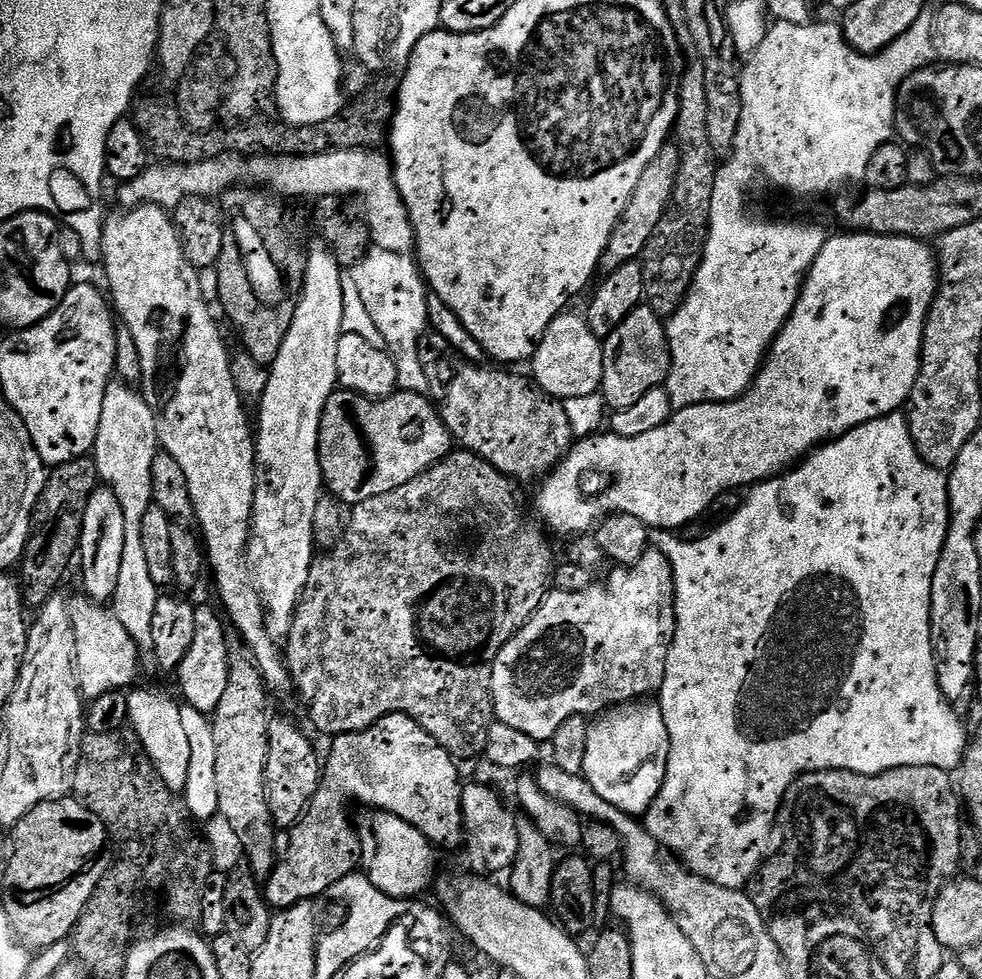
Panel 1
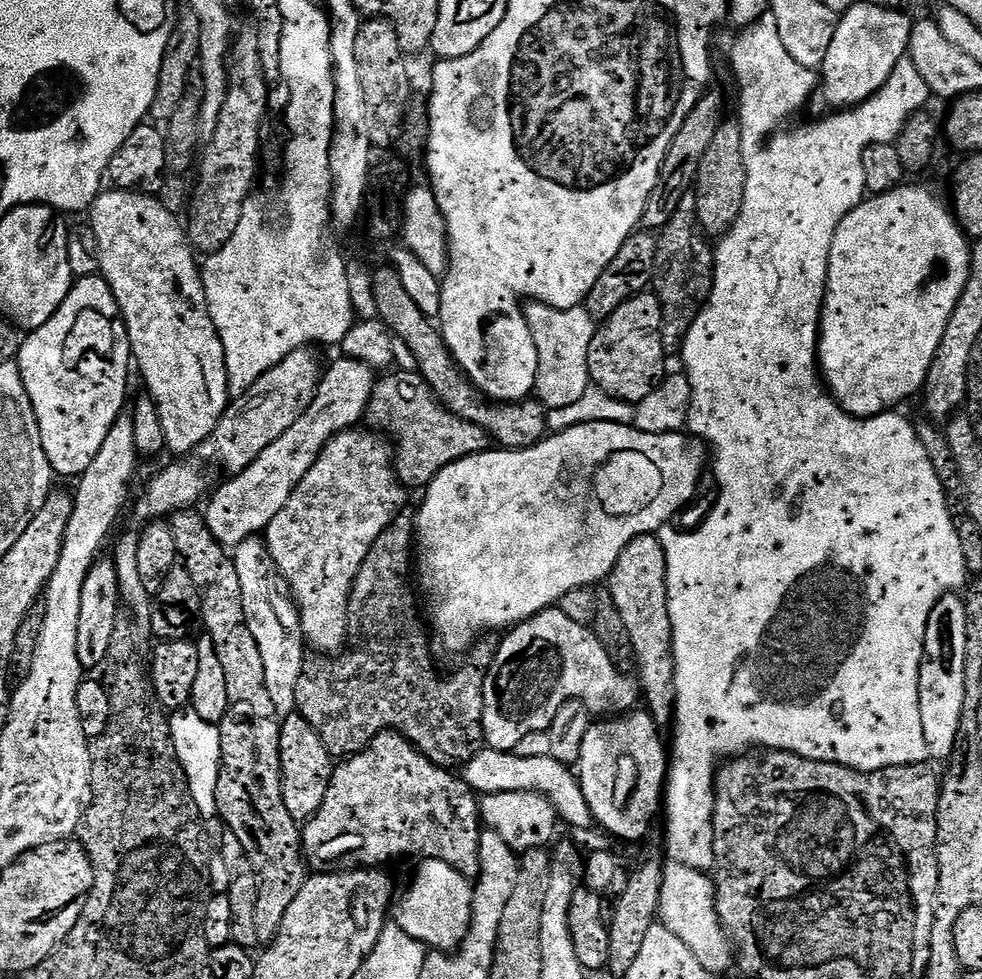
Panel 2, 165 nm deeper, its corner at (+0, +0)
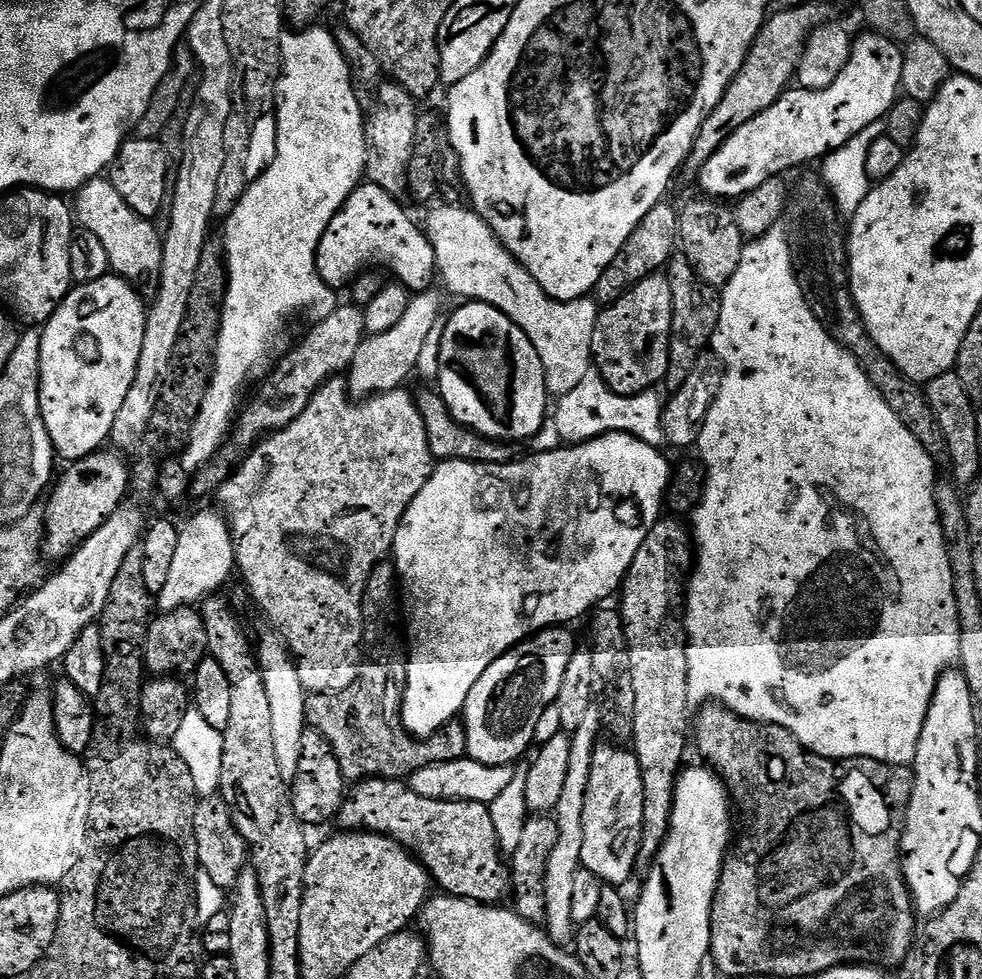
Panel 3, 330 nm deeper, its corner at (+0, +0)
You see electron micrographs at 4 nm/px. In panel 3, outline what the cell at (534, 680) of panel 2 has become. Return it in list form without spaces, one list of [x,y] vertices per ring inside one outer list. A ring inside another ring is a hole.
[[[564,626],[546,628],[486,666],[482,678],[474,682],[462,713],[471,759],[486,766],[512,766],[528,747],[533,747],[535,724],[542,712],[556,703],[566,666],[570,666],[570,658],[578,647],[578,641],[568,631]]]

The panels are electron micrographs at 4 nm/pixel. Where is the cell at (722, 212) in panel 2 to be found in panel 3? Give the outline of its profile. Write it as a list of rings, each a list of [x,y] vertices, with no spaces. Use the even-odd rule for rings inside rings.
[[[716,198],[699,199],[692,200],[685,208],[679,209],[678,244],[683,256],[692,263],[696,273],[707,284],[720,290],[730,282],[730,278],[734,278],[734,270],[738,270],[738,266],[742,262],[746,237],[740,231],[735,211],[727,203]]]

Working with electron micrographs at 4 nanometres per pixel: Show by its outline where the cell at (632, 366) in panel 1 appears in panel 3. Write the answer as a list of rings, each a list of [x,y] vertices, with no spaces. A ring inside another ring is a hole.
[[[663,271],[642,278],[625,296],[597,315],[592,363],[595,371],[618,395],[632,396],[655,389],[668,374],[668,347],[672,329],[672,291]]]

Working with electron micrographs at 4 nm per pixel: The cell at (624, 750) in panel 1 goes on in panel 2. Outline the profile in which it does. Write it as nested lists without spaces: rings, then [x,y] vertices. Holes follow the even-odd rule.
[[[633,710],[611,718],[600,718],[586,730],[578,763],[580,789],[590,806],[593,819],[620,840],[640,840],[648,832],[652,819],[662,808],[662,793],[670,767],[669,757],[664,757],[666,744],[660,741],[661,729],[647,710]]]

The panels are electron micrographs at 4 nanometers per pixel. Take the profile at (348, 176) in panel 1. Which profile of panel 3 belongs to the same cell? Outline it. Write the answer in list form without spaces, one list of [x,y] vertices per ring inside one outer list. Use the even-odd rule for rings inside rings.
[[[444,204],[436,208],[428,216],[426,223],[428,240],[434,246],[434,258],[438,280],[445,284],[450,291],[464,302],[479,302],[494,306],[502,314],[506,314],[530,338],[534,350],[538,350],[538,358],[542,358],[542,370],[546,374],[546,386],[553,397],[559,398],[570,394],[586,374],[593,371],[592,343],[594,342],[594,330],[598,305],[595,299],[581,298],[578,300],[555,300],[538,286],[538,282],[510,254],[510,250],[496,237],[496,232],[480,215],[471,207],[459,208],[456,204]]]

